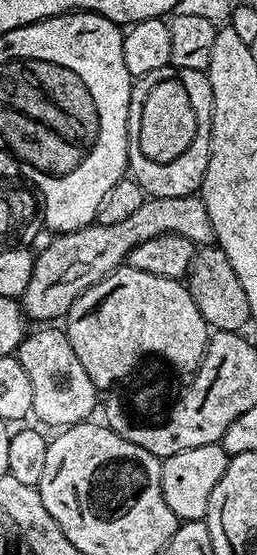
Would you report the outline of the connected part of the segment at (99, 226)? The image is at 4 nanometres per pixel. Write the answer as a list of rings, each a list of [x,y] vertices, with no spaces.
[[[193,194],[182,198],[146,198],[134,214],[113,219],[111,222],[93,222],[77,232],[62,232],[53,235],[47,250],[35,253],[34,270],[30,274],[30,283],[27,284],[22,297],[22,311],[29,321],[56,322],[59,318],[67,317],[70,306],[90,286],[94,286],[102,278],[106,278],[115,268],[121,267],[127,261],[130,250],[134,246],[142,246],[142,242],[150,242],[150,238],[158,238],[162,234],[178,234],[186,238],[193,246],[208,246],[216,239],[214,226],[210,226],[210,214],[206,214],[206,206],[201,202],[199,195]]]

